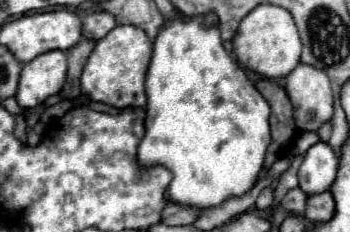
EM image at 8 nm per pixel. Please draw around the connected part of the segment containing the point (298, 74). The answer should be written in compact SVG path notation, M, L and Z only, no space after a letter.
M300 63L286 77L286 93L294 105L294 121L300 131L318 131L334 113L330 79L322 69Z

